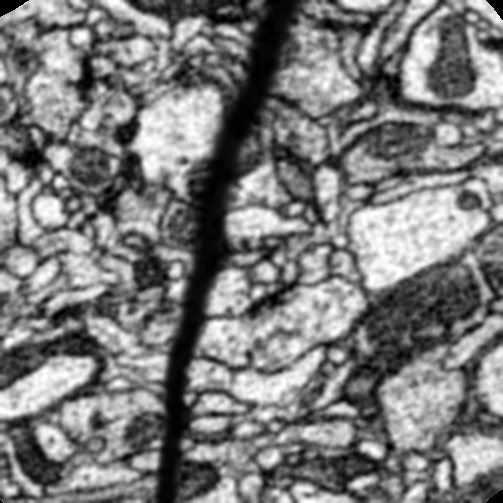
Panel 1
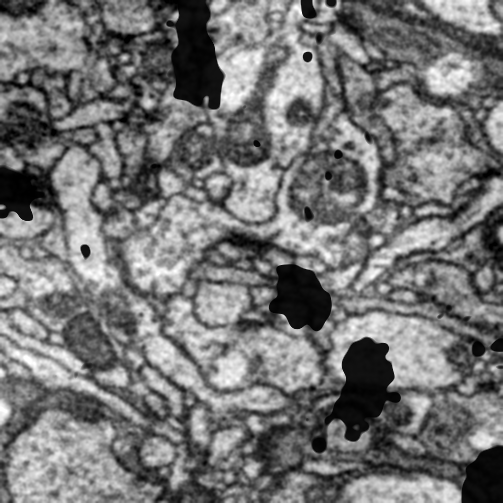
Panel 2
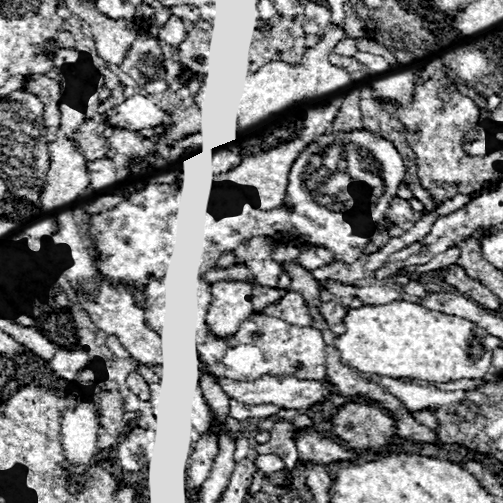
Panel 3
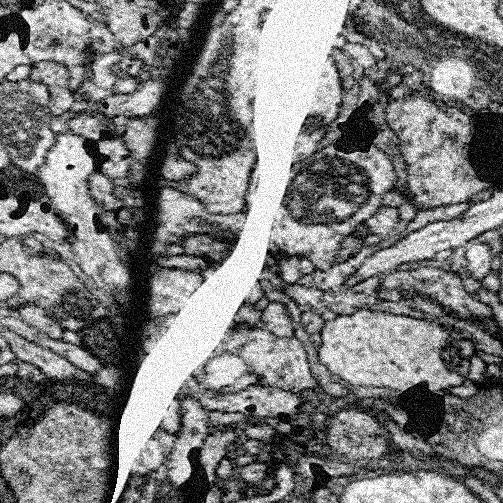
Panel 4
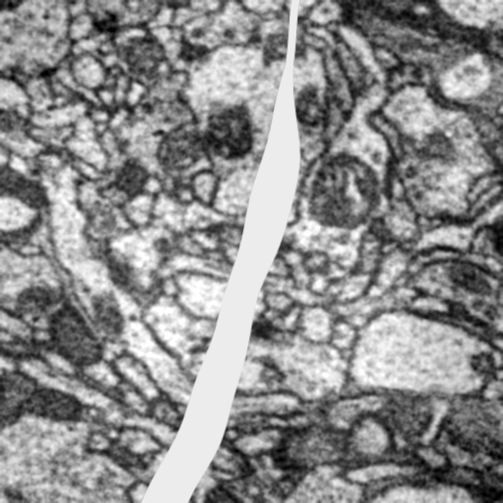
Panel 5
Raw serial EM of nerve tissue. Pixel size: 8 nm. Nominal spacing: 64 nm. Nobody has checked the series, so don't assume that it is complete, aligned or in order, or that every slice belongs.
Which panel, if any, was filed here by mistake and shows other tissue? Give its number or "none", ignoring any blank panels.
none

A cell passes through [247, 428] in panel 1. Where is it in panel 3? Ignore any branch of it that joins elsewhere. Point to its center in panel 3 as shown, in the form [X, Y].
[136, 384]

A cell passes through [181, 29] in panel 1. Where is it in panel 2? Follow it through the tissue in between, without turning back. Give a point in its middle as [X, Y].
[330, 11]

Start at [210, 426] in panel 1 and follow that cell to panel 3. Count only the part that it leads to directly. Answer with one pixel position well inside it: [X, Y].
[67, 364]

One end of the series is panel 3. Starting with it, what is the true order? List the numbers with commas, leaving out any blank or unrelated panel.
3, 4, 2, 5, 1

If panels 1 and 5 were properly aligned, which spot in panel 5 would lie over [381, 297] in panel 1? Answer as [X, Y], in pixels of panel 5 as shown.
[356, 388]

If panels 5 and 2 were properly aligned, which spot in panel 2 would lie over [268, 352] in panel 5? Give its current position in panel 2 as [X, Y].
[251, 347]

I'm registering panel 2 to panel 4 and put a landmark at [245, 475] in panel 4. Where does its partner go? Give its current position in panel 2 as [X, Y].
[247, 473]

